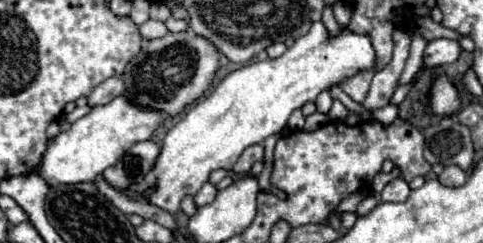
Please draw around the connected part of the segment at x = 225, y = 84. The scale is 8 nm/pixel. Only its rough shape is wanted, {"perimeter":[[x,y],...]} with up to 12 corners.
{"perimeter":[[317,21],[229,73],[165,135],[139,191],[177,213],[213,169],[321,91],[375,67],[367,33]]}

